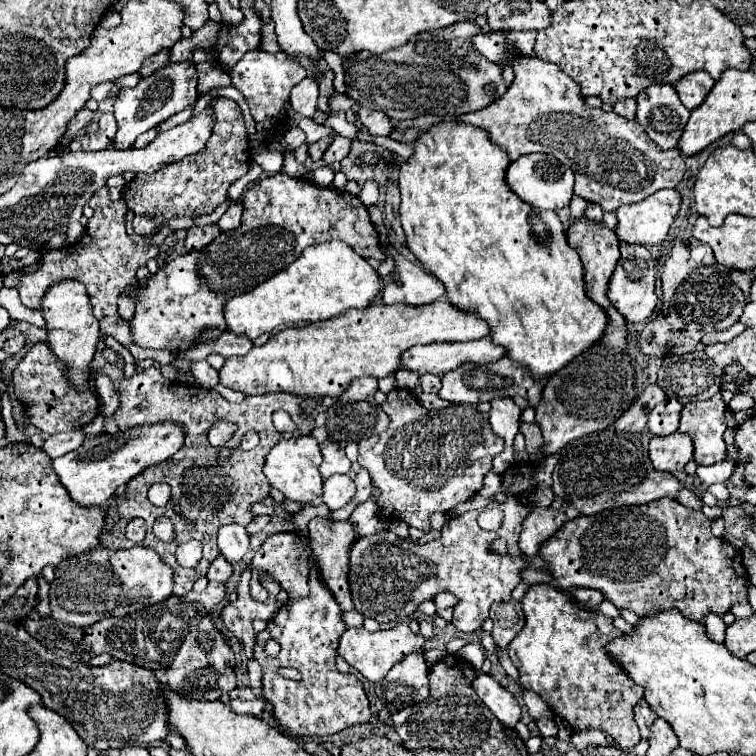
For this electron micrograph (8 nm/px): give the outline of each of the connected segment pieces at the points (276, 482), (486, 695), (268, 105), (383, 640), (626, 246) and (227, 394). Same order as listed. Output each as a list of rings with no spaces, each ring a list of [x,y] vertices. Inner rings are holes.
[[[292,437],[274,445],[272,451],[266,455],[264,475],[268,477],[274,489],[284,493],[286,499],[298,503],[312,503],[316,497],[322,495],[322,477],[318,473],[320,463],[322,463],[320,445],[314,437],[298,437],[298,439]]]
[[[478,673],[474,679],[474,691],[504,727],[514,727],[520,721],[520,705],[516,697],[494,677]]]
[[[248,51],[232,69],[232,85],[244,95],[252,119],[256,123],[256,133],[266,137],[274,131],[274,127],[286,117],[286,103],[290,99],[290,89],[308,76],[299,63],[292,60],[284,52],[276,55],[264,55],[258,51]],[[260,55],[260,57],[258,57]]]
[[[400,623],[396,625],[394,629],[388,629],[388,631],[376,631],[376,633],[370,633],[366,631],[364,627],[358,627],[358,629],[346,629],[344,635],[340,637],[340,647],[338,647],[338,653],[340,657],[350,665],[354,667],[358,673],[362,673],[364,679],[372,681],[372,683],[380,683],[388,669],[402,661],[406,655],[414,653],[414,651],[420,651],[420,647],[424,645],[424,637],[420,633],[412,633],[410,627],[406,623]]]
[[[620,243],[620,261],[618,267],[610,279],[610,289],[608,289],[608,299],[612,305],[626,317],[630,323],[640,323],[646,321],[656,307],[656,293],[654,293],[654,261],[648,253],[646,247],[642,245],[630,245],[630,243]]]
[[[220,383],[214,387],[214,390],[230,401],[230,403],[240,403],[246,397],[243,393],[224,387],[223,385],[220,385]]]

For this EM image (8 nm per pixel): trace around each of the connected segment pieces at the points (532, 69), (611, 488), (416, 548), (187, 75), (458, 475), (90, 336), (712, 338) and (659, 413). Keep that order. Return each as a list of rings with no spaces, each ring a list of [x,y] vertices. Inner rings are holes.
[[[508,55],[508,63],[514,69],[515,78],[506,95],[494,101],[494,105],[470,113],[470,117],[458,117],[456,121],[486,129],[496,145],[508,149],[512,161],[528,153],[556,157],[574,171],[574,193],[588,203],[600,205],[604,211],[616,211],[622,205],[640,203],[652,193],[676,187],[682,181],[686,165],[678,149],[664,151],[658,147],[650,141],[636,119],[590,107],[580,85],[558,69],[558,65],[544,63],[538,57],[530,59],[514,55]]]
[[[612,427],[570,441],[560,451],[560,461],[552,473],[554,493],[566,505],[576,507],[582,515],[594,515],[604,509],[650,503],[660,497],[674,499],[682,489],[682,483],[672,473],[658,473],[652,469],[648,453],[636,445],[626,433],[618,433]]]
[[[514,461],[500,475],[506,501],[490,501],[486,507],[500,507],[504,511],[504,519],[498,531],[480,529],[476,511],[468,511],[460,517],[452,517],[440,531],[440,537],[426,545],[416,545],[412,541],[400,539],[392,531],[360,537],[354,543],[354,549],[350,549],[350,589],[356,611],[360,611],[364,617],[376,619],[378,623],[388,623],[412,615],[422,601],[434,599],[442,591],[450,591],[460,599],[454,607],[456,629],[464,633],[478,631],[488,617],[490,605],[506,601],[506,597],[512,595],[512,589],[522,581],[520,573],[528,569],[528,561],[518,547],[518,537],[522,531],[522,521],[530,513],[522,509],[522,493],[534,489],[534,473],[534,463]],[[496,537],[508,541],[506,555],[494,555],[488,551],[488,545]]]
[[[194,63],[186,65],[164,65],[154,75],[140,79],[140,83],[132,89],[122,89],[114,103],[114,117],[118,123],[118,131],[112,139],[112,149],[130,149],[136,137],[154,125],[166,121],[168,117],[180,113],[186,105],[196,99],[196,67]]]
[[[404,389],[390,391],[382,409],[390,417],[390,425],[386,431],[372,435],[366,441],[358,443],[358,463],[370,471],[372,483],[380,487],[378,509],[388,515],[388,501],[392,503],[390,513],[410,527],[430,531],[430,515],[440,511],[448,513],[458,503],[468,501],[482,487],[482,479],[488,471],[492,471],[492,459],[504,451],[504,439],[494,435],[488,419],[472,405],[448,405],[444,409],[424,409],[414,395]]]
[[[62,281],[54,285],[42,299],[42,315],[46,319],[46,331],[50,349],[54,355],[68,365],[68,377],[78,389],[86,389],[90,379],[90,363],[96,351],[100,327],[98,319],[92,315],[92,305],[86,295],[86,287],[78,281]]]
[[[738,321],[738,323],[736,323],[734,327],[730,327],[730,329],[707,333],[704,337],[702,337],[701,342],[705,345],[717,342],[727,342],[736,337],[736,335],[740,335],[744,329],[746,329],[746,327]]]
[[[672,397],[660,401],[648,415],[648,429],[652,435],[672,435],[678,431],[678,417],[682,405]]]

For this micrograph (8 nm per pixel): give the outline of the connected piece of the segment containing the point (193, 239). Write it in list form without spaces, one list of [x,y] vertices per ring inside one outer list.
[[[204,225],[204,227],[192,227],[188,229],[188,237],[186,237],[186,249],[188,251],[200,251],[202,247],[210,245],[216,237],[220,235],[218,225]]]

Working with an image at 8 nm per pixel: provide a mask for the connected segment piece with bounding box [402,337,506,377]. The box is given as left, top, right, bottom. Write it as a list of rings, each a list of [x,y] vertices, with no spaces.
[[[482,337],[468,343],[434,343],[416,345],[402,355],[402,363],[410,371],[422,373],[448,373],[458,369],[462,363],[496,363],[506,355],[506,349],[494,345],[490,337]]]

